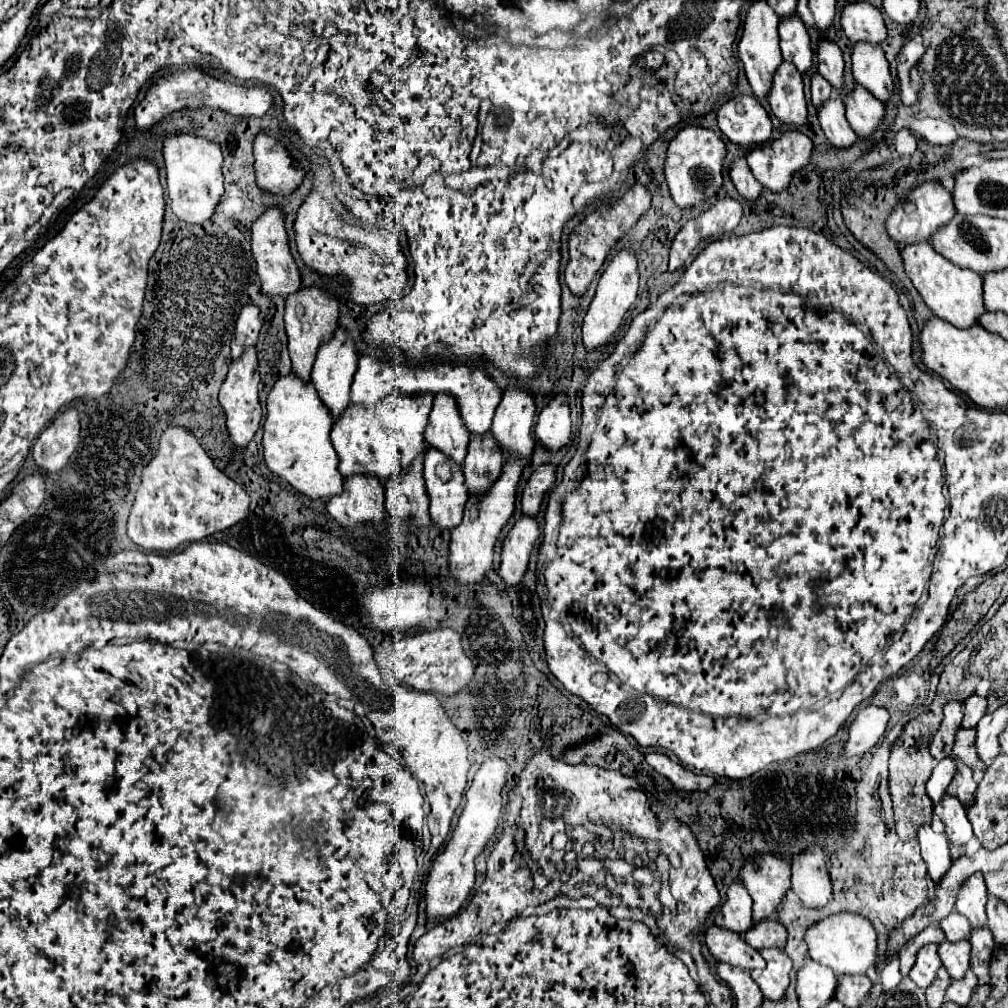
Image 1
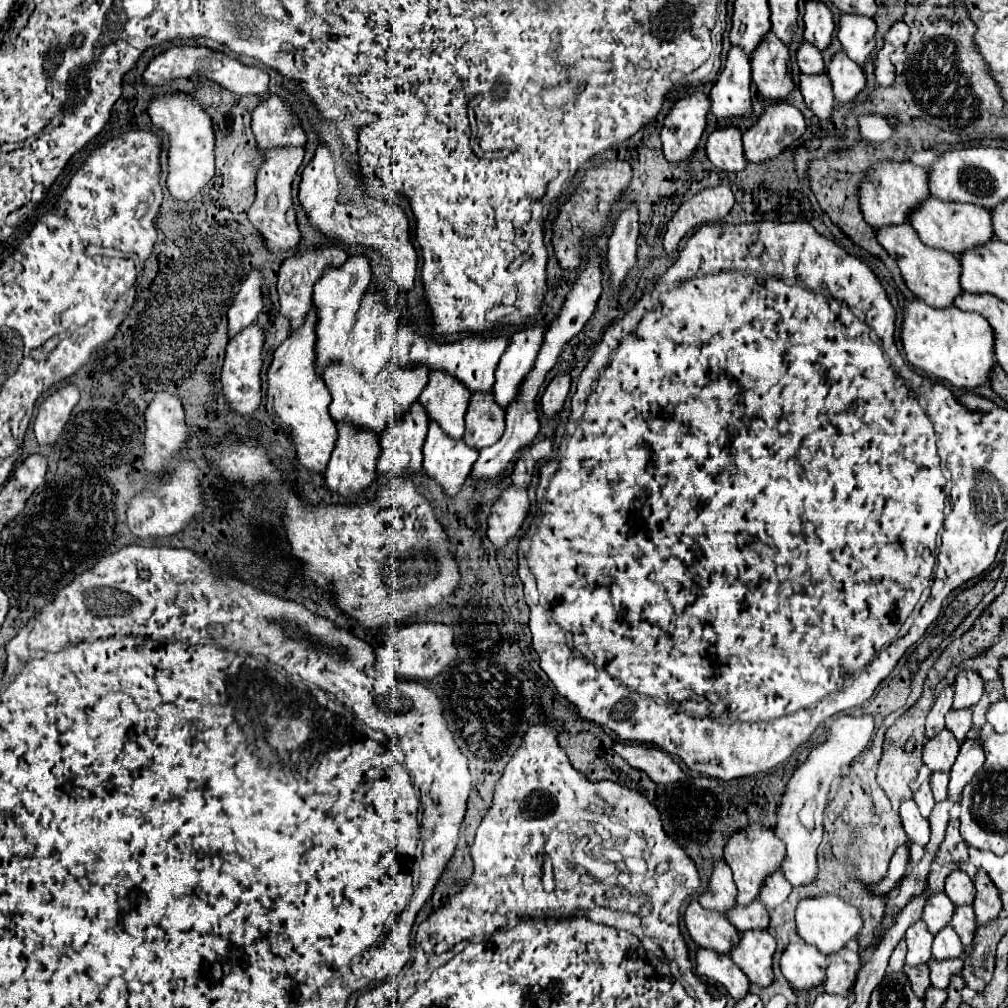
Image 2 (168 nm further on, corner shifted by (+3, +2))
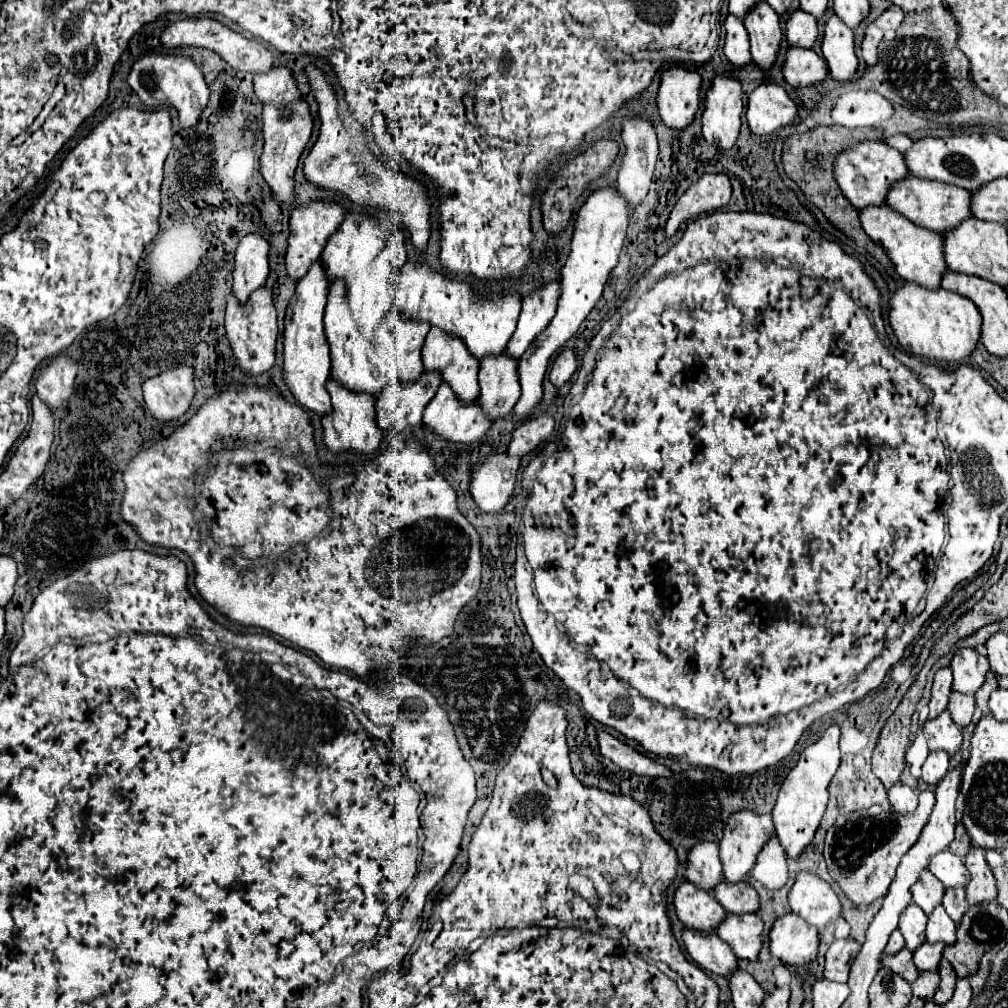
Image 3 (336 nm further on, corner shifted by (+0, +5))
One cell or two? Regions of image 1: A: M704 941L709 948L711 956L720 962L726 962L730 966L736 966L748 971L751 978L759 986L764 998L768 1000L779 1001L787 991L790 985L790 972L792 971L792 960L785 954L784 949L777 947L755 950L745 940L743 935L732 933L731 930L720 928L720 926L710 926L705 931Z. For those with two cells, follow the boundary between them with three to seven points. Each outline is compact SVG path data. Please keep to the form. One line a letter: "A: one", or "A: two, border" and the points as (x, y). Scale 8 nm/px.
A: two, border (759, 951), (758, 953), (765, 964), (761, 968), (748, 971)

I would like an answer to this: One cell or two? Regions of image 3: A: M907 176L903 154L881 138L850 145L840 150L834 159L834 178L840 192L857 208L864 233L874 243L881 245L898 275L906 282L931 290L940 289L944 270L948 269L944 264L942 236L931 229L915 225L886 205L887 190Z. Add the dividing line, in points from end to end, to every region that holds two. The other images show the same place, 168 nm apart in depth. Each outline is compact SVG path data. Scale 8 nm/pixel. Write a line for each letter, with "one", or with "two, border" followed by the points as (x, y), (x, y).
A: two, border (885, 204), (868, 204), (857, 209)

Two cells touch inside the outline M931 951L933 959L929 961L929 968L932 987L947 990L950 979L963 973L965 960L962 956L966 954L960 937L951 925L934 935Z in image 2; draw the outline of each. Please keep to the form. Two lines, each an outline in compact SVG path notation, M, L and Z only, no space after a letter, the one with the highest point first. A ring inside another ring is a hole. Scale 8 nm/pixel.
M951 925L943 928L941 932L934 935L934 940L931 946L932 960L944 961L955 959L966 954L964 947L961 944L960 937Z
M962 957L944 961L929 961L932 987L947 990L950 985L950 979L963 973L964 963L965 960Z

